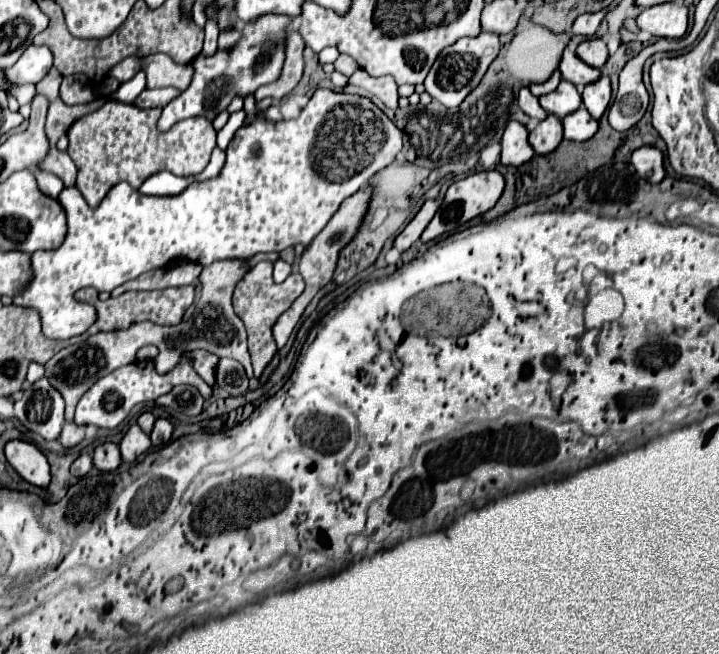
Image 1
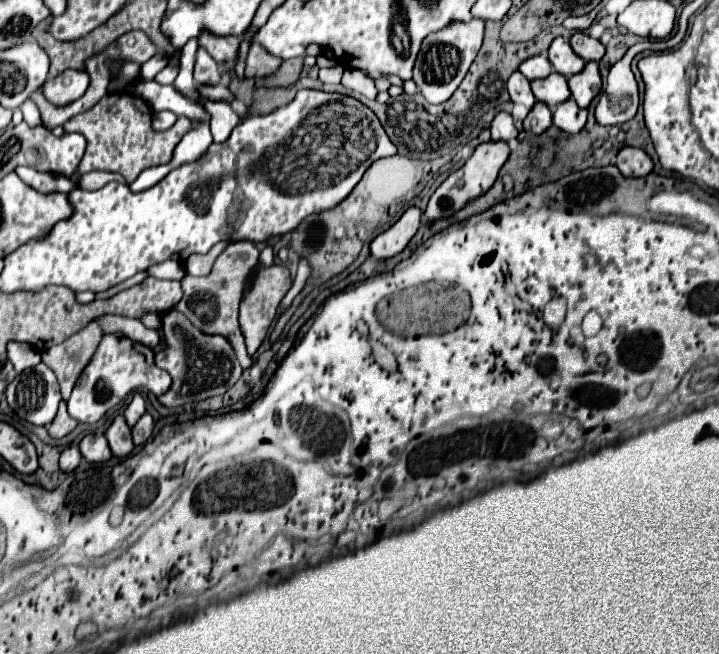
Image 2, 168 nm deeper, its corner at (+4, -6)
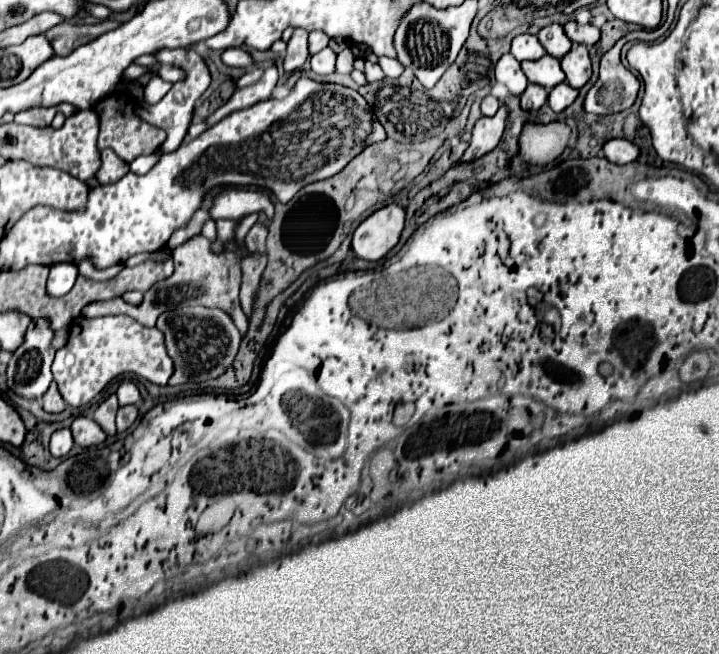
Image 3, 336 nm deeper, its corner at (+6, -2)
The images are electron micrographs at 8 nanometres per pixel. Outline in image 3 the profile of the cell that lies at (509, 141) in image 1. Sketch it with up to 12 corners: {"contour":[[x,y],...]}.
{"contour":[[485,96],[481,100],[481,112],[493,116],[499,108],[495,96]]}

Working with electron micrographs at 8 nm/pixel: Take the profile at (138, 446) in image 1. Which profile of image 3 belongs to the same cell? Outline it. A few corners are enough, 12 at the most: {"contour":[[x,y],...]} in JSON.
{"contour":[[109,394],[93,412],[95,422],[115,434],[117,396]]}

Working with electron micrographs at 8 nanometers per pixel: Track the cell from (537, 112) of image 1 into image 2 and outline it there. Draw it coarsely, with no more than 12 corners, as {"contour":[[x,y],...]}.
{"contour":[[515,72],[507,80],[513,104],[535,106],[529,80]]}

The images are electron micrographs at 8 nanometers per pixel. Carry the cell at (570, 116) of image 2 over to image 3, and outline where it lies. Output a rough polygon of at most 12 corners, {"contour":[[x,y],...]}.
{"contour":[[567,82],[551,88],[547,100],[553,112],[565,110],[579,90]]}

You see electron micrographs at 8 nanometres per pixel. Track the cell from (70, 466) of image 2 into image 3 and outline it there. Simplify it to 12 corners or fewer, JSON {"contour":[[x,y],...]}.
{"contour":[[69,428],[51,436],[51,454],[63,458],[73,448]]}

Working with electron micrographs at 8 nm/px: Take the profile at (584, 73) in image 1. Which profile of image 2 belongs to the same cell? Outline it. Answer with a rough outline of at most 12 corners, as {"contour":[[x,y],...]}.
{"contour":[[555,38],[549,62],[555,72],[571,78],[585,68],[567,40]]}

